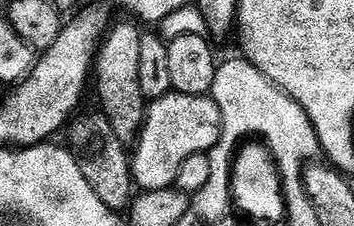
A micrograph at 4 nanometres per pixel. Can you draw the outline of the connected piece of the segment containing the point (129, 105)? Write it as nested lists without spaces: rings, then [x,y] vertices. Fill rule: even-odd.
[[[129,21],[111,25],[99,47],[94,69],[94,84],[98,86],[101,113],[109,119],[113,132],[127,146],[137,141],[148,109],[148,100],[140,89],[140,48],[143,33],[141,29],[138,30],[135,21]]]

